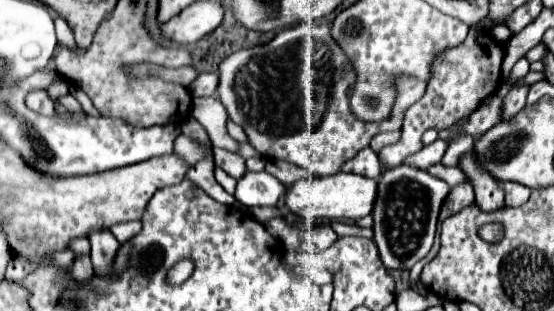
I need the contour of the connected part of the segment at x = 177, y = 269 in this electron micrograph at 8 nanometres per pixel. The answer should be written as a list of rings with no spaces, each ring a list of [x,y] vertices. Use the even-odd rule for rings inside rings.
[[[180,260],[180,264],[176,264],[176,266],[168,272],[168,282],[180,284],[180,282],[184,282],[184,280],[192,274],[192,270],[194,270],[192,260]]]

